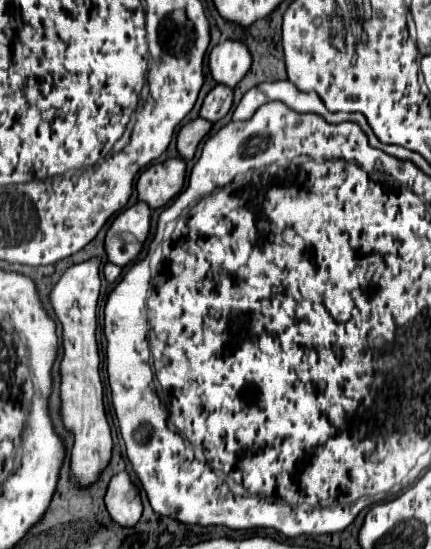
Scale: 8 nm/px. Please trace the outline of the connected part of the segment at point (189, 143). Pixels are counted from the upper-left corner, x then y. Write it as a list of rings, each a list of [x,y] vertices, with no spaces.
[[[194,120],[194,122],[188,122],[186,126],[180,128],[178,136],[176,136],[176,148],[178,148],[178,154],[184,158],[184,160],[192,160],[200,140],[208,134],[208,130],[212,128],[212,124],[208,120]]]

